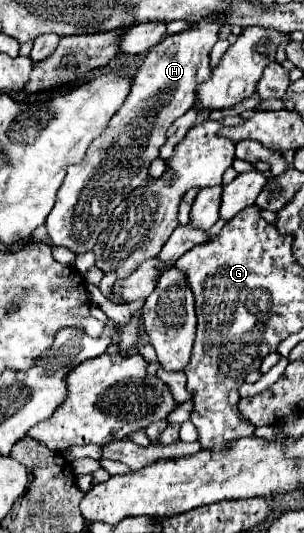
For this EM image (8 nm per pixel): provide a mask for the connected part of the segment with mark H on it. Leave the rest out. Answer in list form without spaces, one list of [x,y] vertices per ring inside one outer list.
[[[208,16],[198,24],[198,28],[172,34],[146,54],[118,114],[110,118],[106,130],[90,144],[86,160],[68,168],[64,184],[56,194],[56,204],[46,218],[52,244],[64,246],[74,254],[92,250],[98,230],[102,232],[106,228],[106,220],[114,208],[126,198],[126,194],[130,194],[130,190],[148,182],[148,166],[158,158],[158,148],[166,142],[166,130],[176,118],[192,108],[196,86],[210,78],[212,68],[208,66],[208,54],[218,42],[222,22],[216,20],[220,18],[224,16]]]

